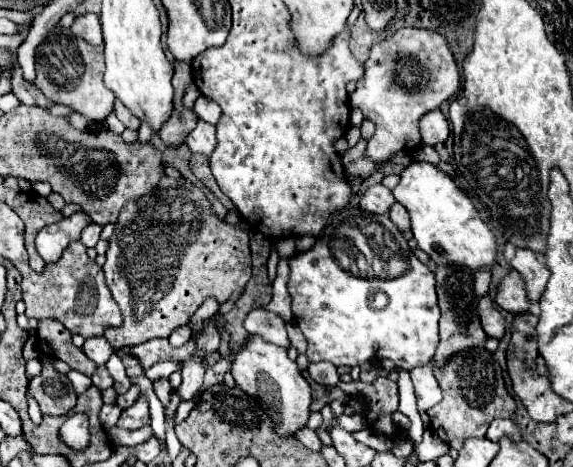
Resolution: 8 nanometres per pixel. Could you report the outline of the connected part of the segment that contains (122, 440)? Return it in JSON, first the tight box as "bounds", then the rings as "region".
{"bounds":[107,423,153,447],"region":[[[147,423],[147,425],[143,425],[143,427],[137,429],[137,431],[125,431],[125,429],[119,429],[119,427],[111,427],[111,429],[107,431],[107,435],[109,435],[109,441],[111,441],[113,445],[137,447],[139,443],[145,443],[145,441],[153,435],[153,431],[151,431],[151,423]]]}

